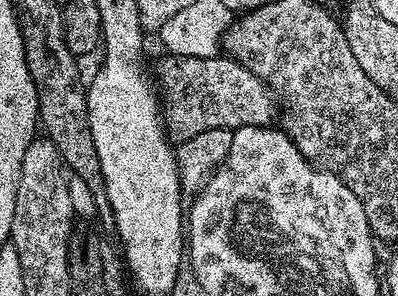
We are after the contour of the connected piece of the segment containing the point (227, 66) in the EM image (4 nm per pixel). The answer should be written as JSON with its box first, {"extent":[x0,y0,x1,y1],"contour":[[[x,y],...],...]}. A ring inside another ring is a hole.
{"extent":[156,56,280,143],"contour":[[[166,56],[156,70],[156,86],[160,91],[162,120],[166,133],[175,143],[192,140],[192,136],[200,136],[200,132],[212,132],[212,128],[239,130],[242,126],[270,126],[279,117],[280,106],[276,95],[266,83],[259,80],[248,68],[244,68],[233,58],[215,56],[212,58],[184,58]]]}

